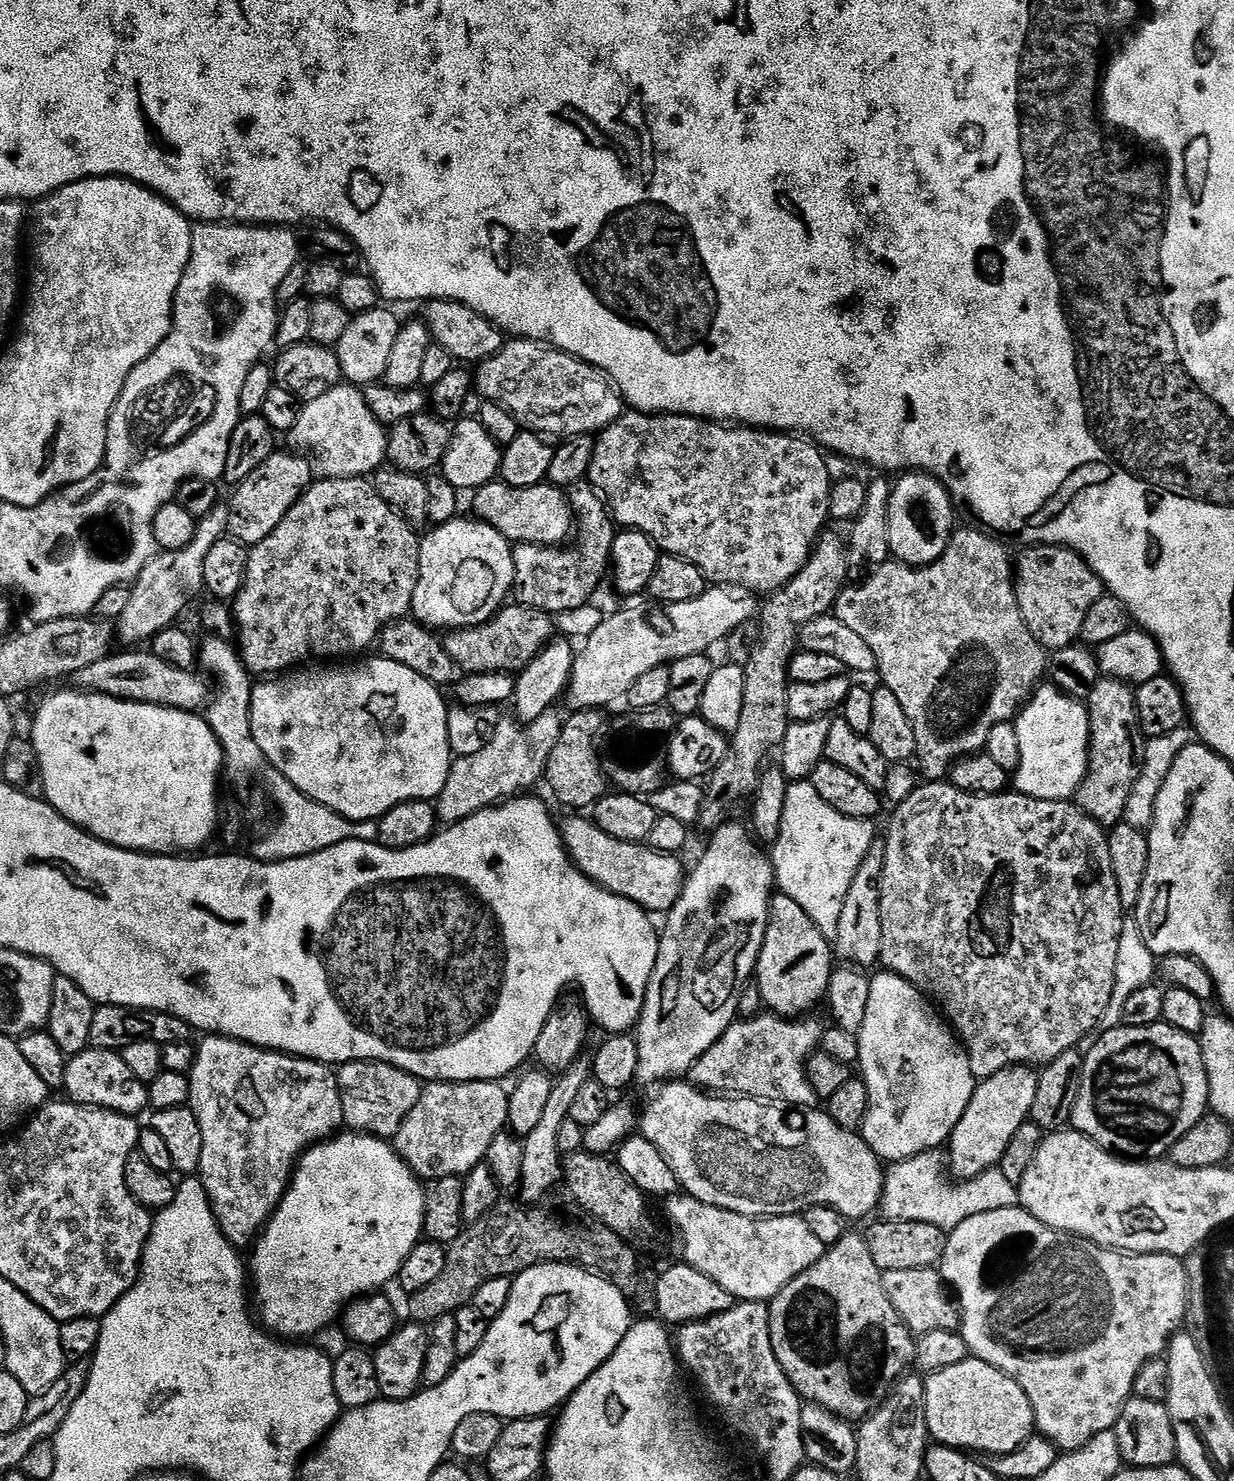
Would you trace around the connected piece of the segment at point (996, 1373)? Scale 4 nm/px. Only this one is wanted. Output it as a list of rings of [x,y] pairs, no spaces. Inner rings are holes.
[[[975,1358],[958,1362],[958,1366],[949,1366],[947,1370],[931,1373],[924,1380],[924,1405],[929,1437],[935,1443],[945,1444],[947,1448],[959,1448],[969,1454],[1010,1454],[1032,1437],[1036,1427],[1034,1410],[1030,1406],[1030,1398],[1026,1398],[1026,1390],[1018,1386],[1013,1376]]]

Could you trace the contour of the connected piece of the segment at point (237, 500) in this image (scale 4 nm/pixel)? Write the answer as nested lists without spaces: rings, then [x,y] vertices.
[[[277,450],[273,452],[250,478],[235,485],[232,501],[227,501],[229,524],[227,535],[240,544],[251,546],[270,538],[278,530],[278,522],[290,514],[290,510],[300,501],[300,496],[314,483],[314,464],[307,455],[295,451]]]

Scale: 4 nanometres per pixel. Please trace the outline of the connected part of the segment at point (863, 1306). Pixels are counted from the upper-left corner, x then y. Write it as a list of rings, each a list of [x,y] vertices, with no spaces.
[[[846,1234],[837,1244],[829,1247],[821,1260],[814,1262],[814,1266],[810,1266],[810,1270],[798,1274],[798,1278],[790,1281],[768,1304],[770,1342],[774,1346],[774,1354],[782,1366],[782,1370],[786,1370],[786,1378],[790,1378],[790,1382],[796,1388],[796,1392],[805,1401],[820,1404],[826,1410],[830,1410],[835,1416],[840,1416],[849,1422],[863,1422],[867,1420],[888,1399],[892,1389],[896,1387],[901,1377],[913,1367],[916,1359],[917,1337],[908,1328],[906,1321],[900,1317],[898,1310],[891,1305],[890,1298],[886,1294],[886,1287],[883,1286],[883,1276],[884,1272],[878,1268],[874,1262],[874,1257],[870,1254],[870,1246],[867,1239],[863,1235],[852,1236],[852,1234]]]

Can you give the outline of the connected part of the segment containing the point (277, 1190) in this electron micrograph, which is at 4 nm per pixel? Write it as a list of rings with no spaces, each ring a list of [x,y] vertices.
[[[205,1035],[195,1049],[195,1060],[192,1064],[189,1079],[191,1092],[190,1109],[197,1116],[198,1125],[202,1130],[202,1156],[198,1178],[208,1195],[212,1213],[216,1215],[216,1225],[222,1234],[237,1248],[244,1250],[255,1241],[256,1237],[264,1230],[265,1224],[279,1207],[284,1195],[288,1193],[288,1186],[292,1183],[292,1174],[300,1157],[314,1144],[319,1144],[339,1133],[345,1127],[342,1114],[342,1098],[340,1097],[340,1081],[337,1073],[327,1064],[319,1064],[317,1060],[305,1060],[299,1056],[289,1056],[282,1052],[274,1052],[266,1048],[259,1048],[241,1040],[232,1040],[229,1036]]]

